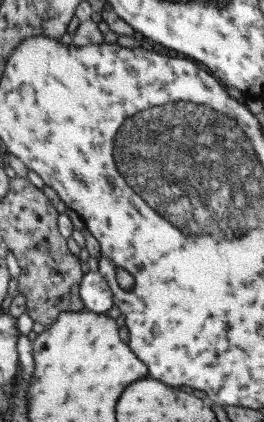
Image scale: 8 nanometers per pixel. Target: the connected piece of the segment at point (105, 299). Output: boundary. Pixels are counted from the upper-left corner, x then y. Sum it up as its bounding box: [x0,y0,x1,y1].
[78,271,112,314]

